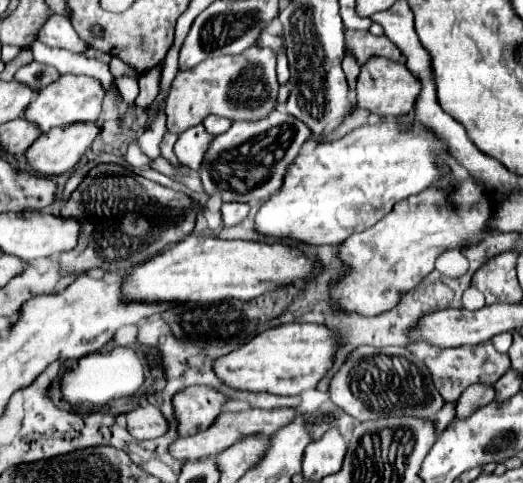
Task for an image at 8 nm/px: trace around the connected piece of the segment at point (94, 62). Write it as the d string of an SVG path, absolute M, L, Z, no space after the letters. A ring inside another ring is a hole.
M35 40L31 44L33 56L37 62L41 64L49 64L53 68L59 70L59 74L85 74L85 76L93 76L99 78L103 82L103 86L107 86L107 90L111 88L111 72L109 72L109 64L97 60L97 58L87 58L83 54L73 54L69 50L57 50L57 48L49 48L43 42Z

